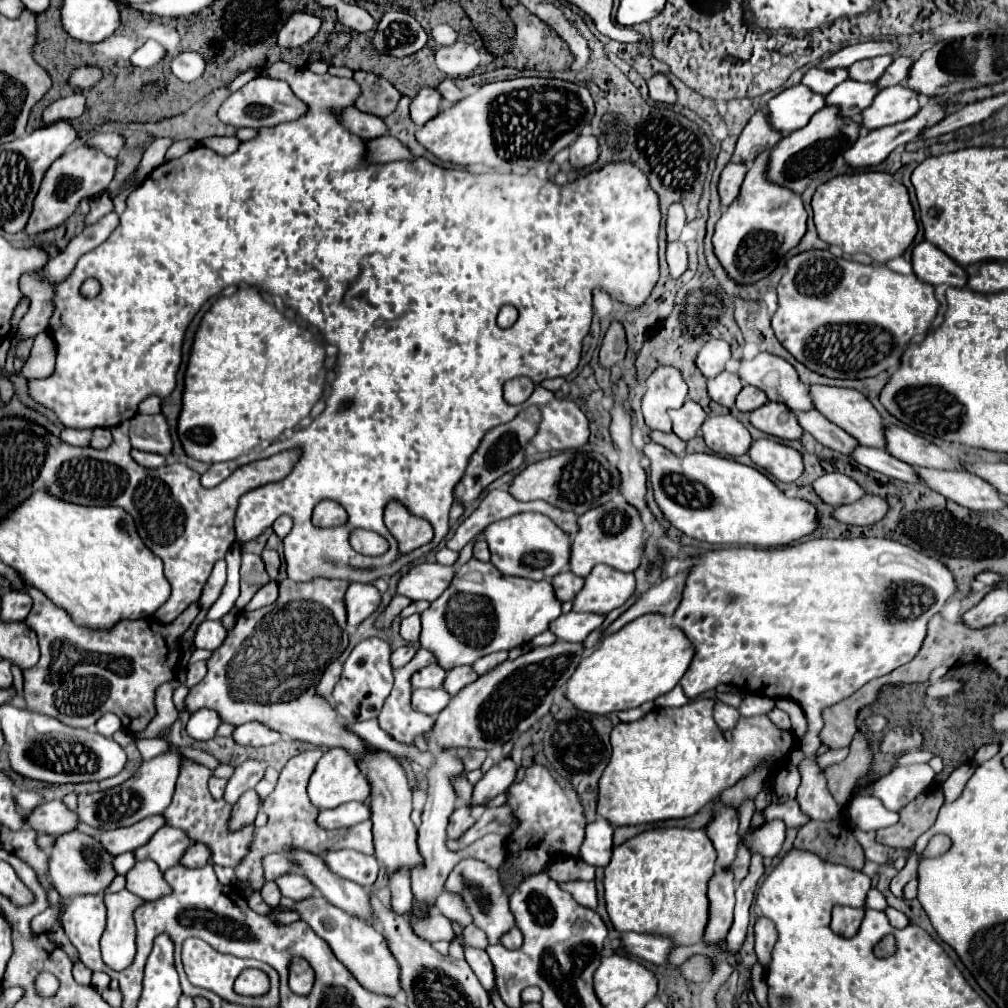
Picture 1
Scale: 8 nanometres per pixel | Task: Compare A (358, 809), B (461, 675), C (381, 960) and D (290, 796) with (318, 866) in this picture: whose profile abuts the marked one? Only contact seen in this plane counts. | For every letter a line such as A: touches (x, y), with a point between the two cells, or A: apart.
A: apart
B: apart
C: touches (343, 909)
D: touches (305, 850)

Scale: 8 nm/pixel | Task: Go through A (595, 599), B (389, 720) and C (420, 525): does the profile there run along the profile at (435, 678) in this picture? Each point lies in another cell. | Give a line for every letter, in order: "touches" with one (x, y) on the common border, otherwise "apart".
A: apart
B: touches (417, 671)
C: apart

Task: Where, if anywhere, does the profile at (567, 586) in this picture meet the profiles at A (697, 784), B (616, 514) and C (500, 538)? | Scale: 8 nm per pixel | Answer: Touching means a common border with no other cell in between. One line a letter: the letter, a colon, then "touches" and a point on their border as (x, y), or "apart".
A: apart
B: touches (575, 573)
C: touches (558, 573)

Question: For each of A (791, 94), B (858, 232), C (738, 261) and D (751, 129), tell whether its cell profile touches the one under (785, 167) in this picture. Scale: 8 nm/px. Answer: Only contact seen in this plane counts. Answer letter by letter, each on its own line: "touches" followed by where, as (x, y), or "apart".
A: touches (806, 124)
B: touches (836, 175)
C: touches (776, 182)
D: touches (778, 141)

